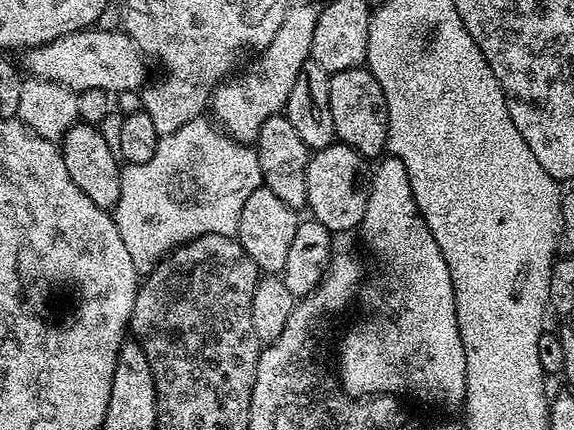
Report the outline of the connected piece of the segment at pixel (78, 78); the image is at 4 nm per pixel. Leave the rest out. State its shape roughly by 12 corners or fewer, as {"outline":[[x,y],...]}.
{"outline":[[123,30],[72,32],[24,53],[28,75],[76,93],[146,83]]}

